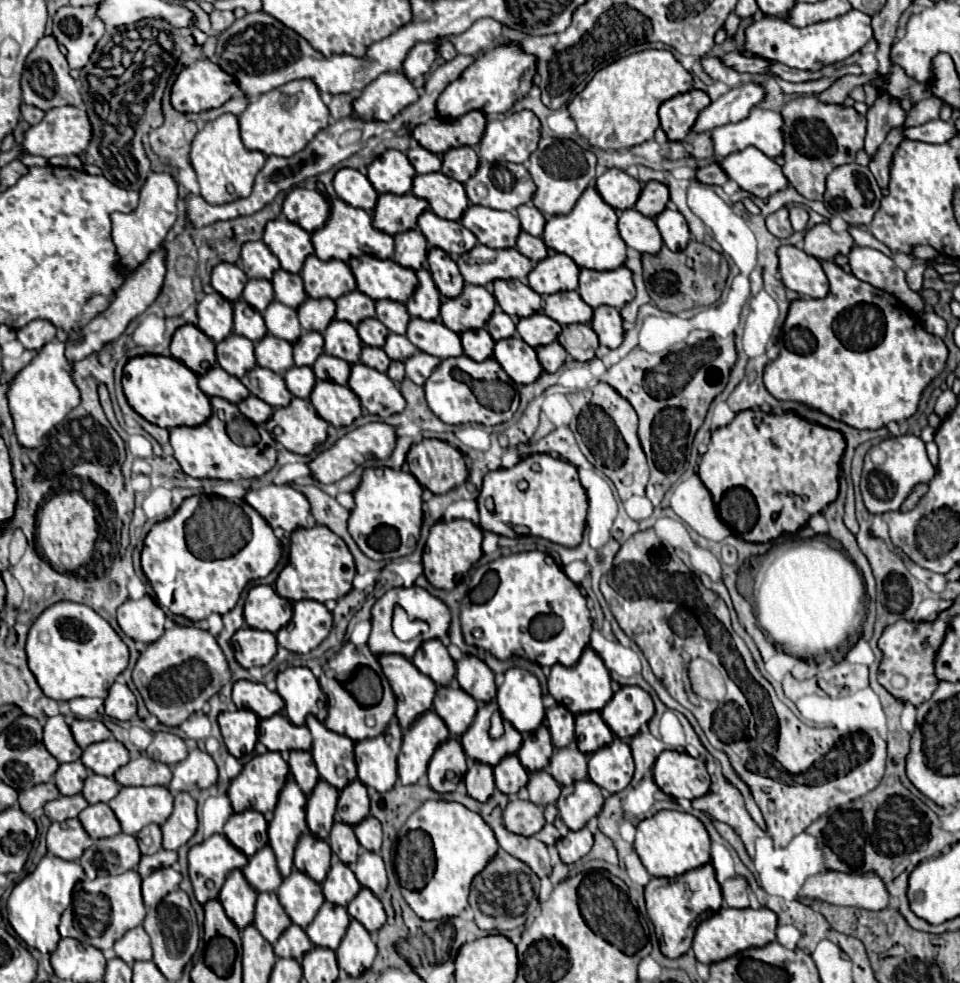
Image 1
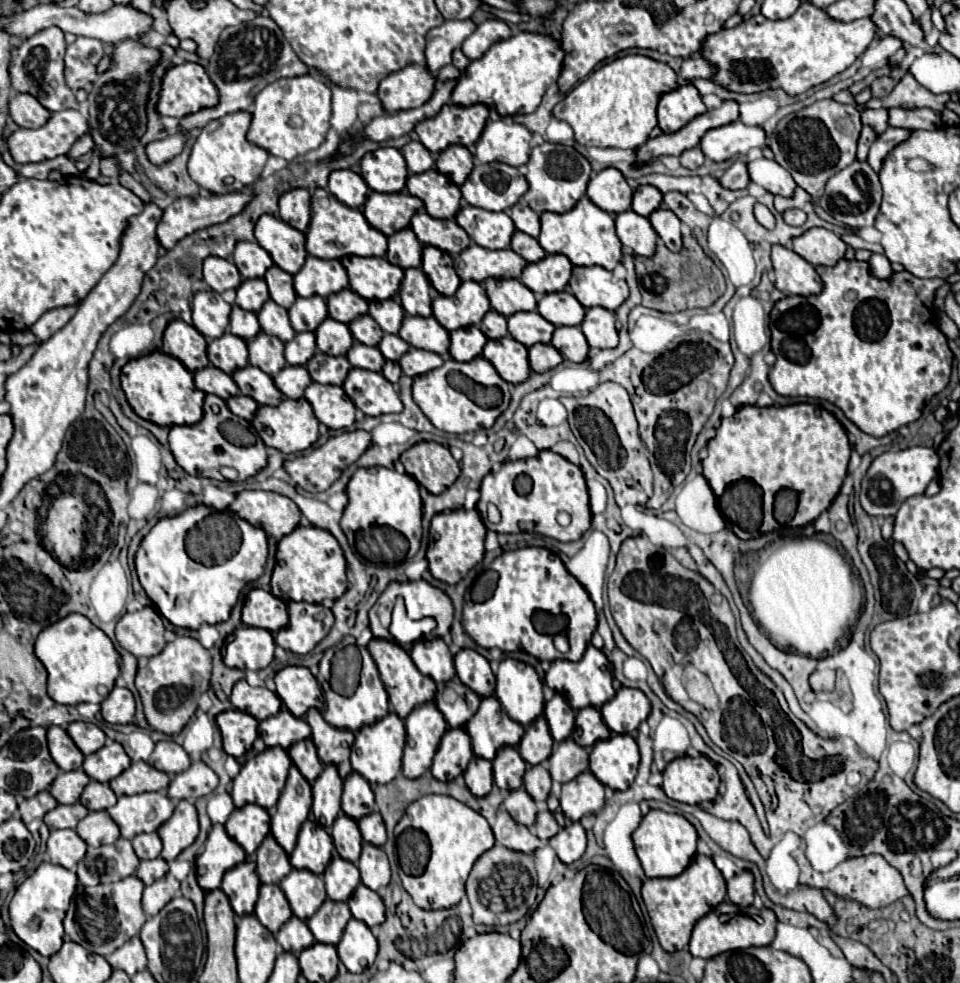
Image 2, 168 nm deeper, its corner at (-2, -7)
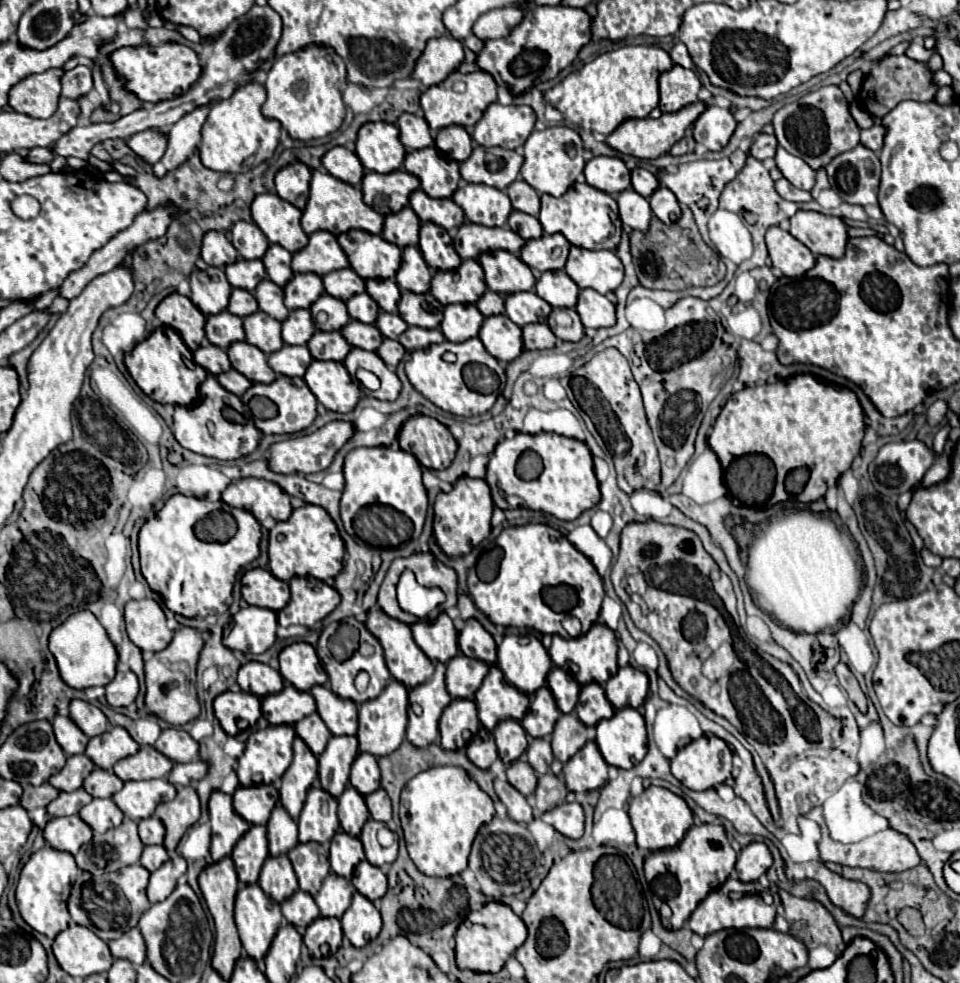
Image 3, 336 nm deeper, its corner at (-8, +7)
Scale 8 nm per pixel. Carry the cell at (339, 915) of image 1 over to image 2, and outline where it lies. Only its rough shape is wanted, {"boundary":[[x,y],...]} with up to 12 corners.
{"boundary":[[326,900],[306,924],[316,942],[336,946],[352,912]]}

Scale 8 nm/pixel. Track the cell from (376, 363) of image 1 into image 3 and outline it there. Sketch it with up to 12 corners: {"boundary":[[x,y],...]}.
{"boundary":[[350,320],[340,332],[350,346],[376,352],[384,340],[374,324]]}

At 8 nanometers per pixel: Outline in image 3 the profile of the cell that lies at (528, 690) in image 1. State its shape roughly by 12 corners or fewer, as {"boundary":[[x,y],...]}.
{"boundary":[[504,636],[496,662],[526,694],[542,688],[552,658],[536,636]]}

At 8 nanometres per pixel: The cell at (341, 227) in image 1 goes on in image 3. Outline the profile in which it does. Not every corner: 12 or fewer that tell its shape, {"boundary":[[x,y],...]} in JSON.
{"boundary":[[314,170],[300,224],[338,236],[380,234],[360,188]]}

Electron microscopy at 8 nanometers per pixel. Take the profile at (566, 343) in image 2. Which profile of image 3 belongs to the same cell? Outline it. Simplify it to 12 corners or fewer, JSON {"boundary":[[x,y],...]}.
{"boundary":[[564,308],[572,318],[570,326],[558,326],[554,312],[546,324],[556,338],[578,342],[584,326],[574,308]]}

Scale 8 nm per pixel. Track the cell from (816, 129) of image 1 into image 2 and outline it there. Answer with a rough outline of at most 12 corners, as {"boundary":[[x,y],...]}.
{"boundary":[[818,102],[770,134],[776,162],[818,202],[856,160],[854,104]]}

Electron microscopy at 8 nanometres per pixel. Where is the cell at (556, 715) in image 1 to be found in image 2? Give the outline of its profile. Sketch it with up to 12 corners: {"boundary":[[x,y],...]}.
{"boundary":[[562,694],[546,702],[544,718],[556,742],[570,738],[574,710]]}

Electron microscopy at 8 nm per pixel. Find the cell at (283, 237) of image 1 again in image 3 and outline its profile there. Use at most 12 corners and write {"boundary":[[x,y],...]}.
{"boundary":[[258,194],[252,220],[292,254],[308,236],[302,212],[278,194]]}

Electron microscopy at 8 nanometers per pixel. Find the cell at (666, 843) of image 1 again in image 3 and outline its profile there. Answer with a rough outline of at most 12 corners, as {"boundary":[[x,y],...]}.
{"boundary":[[648,786],[628,802],[636,846],[676,846],[694,824],[674,792]]}

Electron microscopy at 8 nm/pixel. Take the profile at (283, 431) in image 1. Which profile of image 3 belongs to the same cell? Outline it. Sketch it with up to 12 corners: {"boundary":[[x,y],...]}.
{"boundary":[[302,378],[254,382],[242,396],[266,396],[278,416],[254,420],[264,434],[294,434],[316,418],[316,396]]}

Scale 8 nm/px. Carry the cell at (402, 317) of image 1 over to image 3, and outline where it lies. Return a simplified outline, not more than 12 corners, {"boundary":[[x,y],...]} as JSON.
{"boundary":[[392,278],[366,280],[366,292],[384,312],[398,312],[400,288]]}

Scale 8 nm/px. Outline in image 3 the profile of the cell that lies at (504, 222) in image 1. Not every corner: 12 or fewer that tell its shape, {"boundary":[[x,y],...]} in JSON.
{"boundary":[[462,184],[452,200],[470,222],[504,226],[508,194],[492,186]]}

